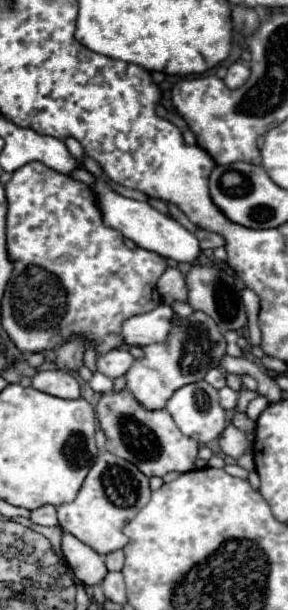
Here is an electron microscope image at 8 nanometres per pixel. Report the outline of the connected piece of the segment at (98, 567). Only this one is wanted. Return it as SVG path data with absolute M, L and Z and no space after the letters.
M70 533L62 535L62 553L72 573L84 585L98 585L108 573L104 565L104 557L98 555L94 549L90 549L88 545L84 545L80 539L76 539Z

